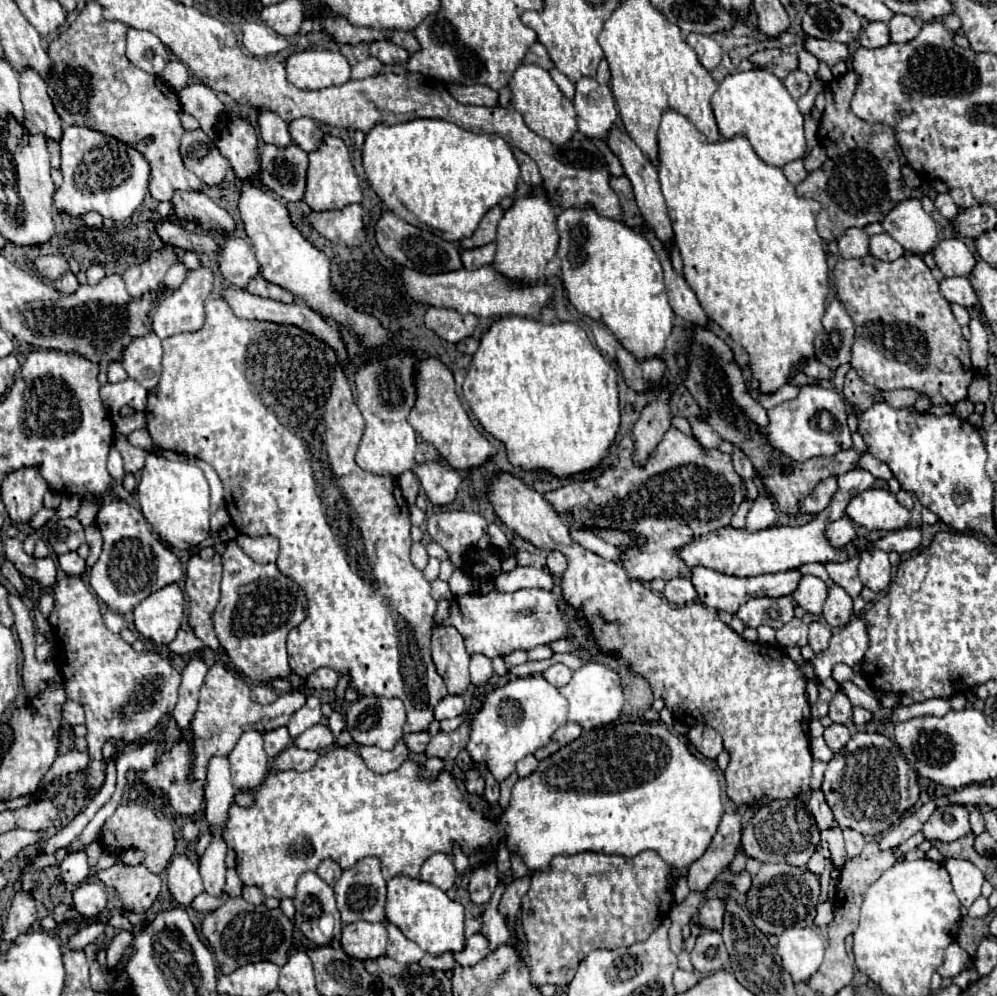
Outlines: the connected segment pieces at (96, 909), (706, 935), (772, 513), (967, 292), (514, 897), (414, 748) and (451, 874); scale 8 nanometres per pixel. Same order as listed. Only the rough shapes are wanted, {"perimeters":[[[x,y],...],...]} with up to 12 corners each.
{"perimeters":[[[81,882],[73,906],[83,916],[97,916],[107,906],[105,888]],[[701,932],[691,952],[695,970],[721,970],[729,962],[721,934]],[[759,494],[747,514],[747,530],[777,524],[777,508],[767,494]],[[945,278],[941,294],[971,308],[979,302],[969,278]],[[529,876],[505,888],[499,912],[513,920],[521,910],[521,898],[529,890]],[[415,732],[405,736],[411,752],[425,752],[429,732]],[[445,854],[421,866],[421,880],[441,890],[455,882],[455,866]]]}

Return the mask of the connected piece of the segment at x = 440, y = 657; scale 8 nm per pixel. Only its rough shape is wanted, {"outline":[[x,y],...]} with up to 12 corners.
{"outline":[[435,626],[433,662],[449,694],[463,694],[469,654],[453,626]]}

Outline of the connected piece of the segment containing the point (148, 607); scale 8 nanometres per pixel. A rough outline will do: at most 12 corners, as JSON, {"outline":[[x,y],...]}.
{"outline":[[169,584],[133,610],[135,628],[155,644],[175,640],[183,592]]}

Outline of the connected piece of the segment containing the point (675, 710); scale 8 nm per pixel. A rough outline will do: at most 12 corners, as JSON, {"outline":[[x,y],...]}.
{"outline":[[499,472],[507,528],[569,558],[561,592],[685,726],[735,806],[809,790],[807,678],[701,602],[581,548]]}

